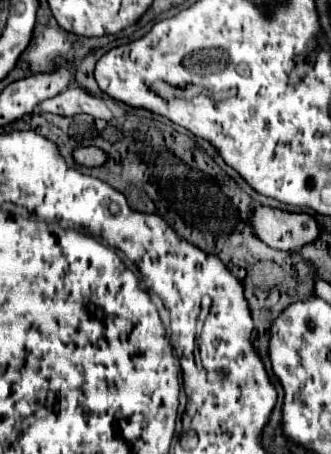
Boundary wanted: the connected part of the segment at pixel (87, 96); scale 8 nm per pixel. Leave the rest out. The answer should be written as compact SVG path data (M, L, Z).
M70 85L60 95L42 101L40 111L64 115L64 117L74 117L74 115L80 115L80 113L88 113L88 115L98 117L98 119L106 119L106 121L112 119L112 111L106 107L104 99L84 91L78 85Z

